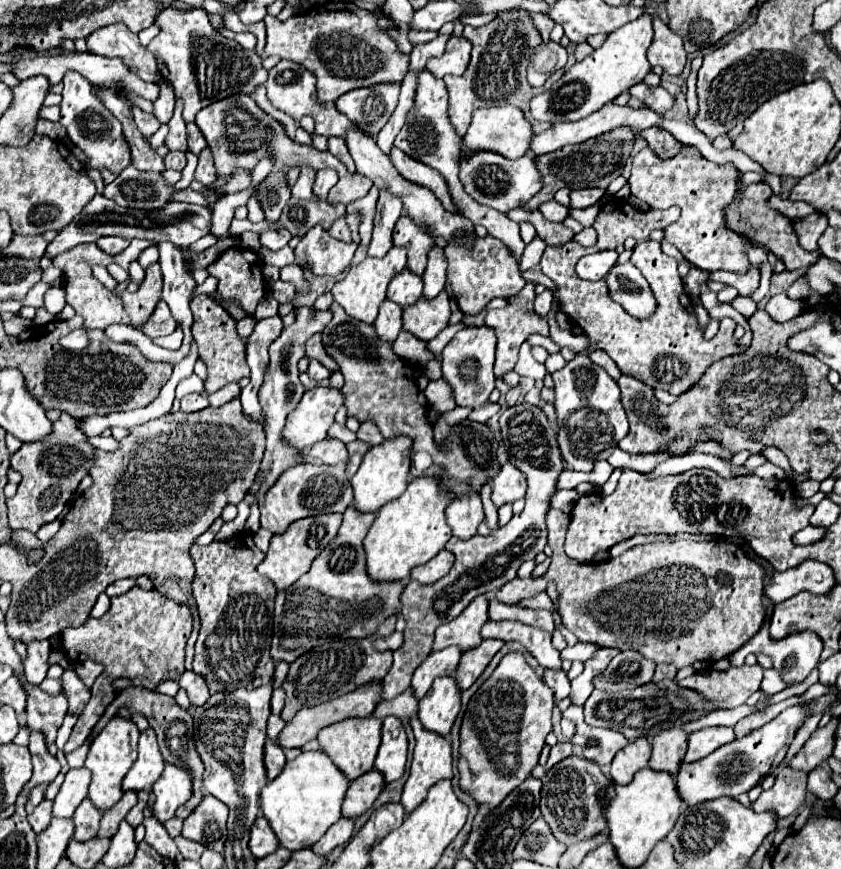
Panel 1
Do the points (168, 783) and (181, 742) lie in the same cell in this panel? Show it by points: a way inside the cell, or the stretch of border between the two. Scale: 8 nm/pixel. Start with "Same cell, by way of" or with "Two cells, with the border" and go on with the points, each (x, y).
Two cells, with the border (164, 761), (188, 768), (192, 772), (193, 777), (193, 795), (185, 804), (181, 804), (181, 807), (177, 808), (174, 817)

